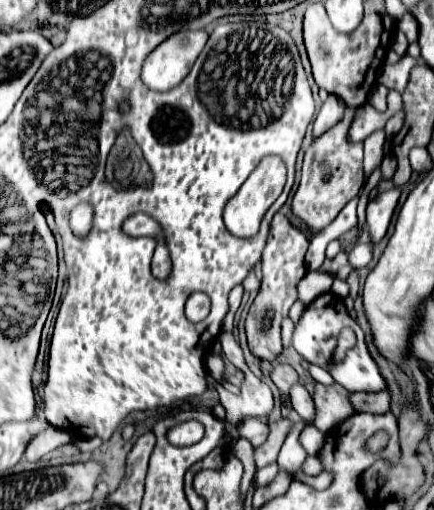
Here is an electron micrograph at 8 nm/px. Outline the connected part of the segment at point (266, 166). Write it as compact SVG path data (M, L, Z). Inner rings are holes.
M263 158L261 164L257 166L257 170L239 188L239 192L227 202L225 212L223 212L227 230L239 238L255 236L259 232L259 226L261 226L265 212L279 198L283 186L285 186L285 164L279 158Z

